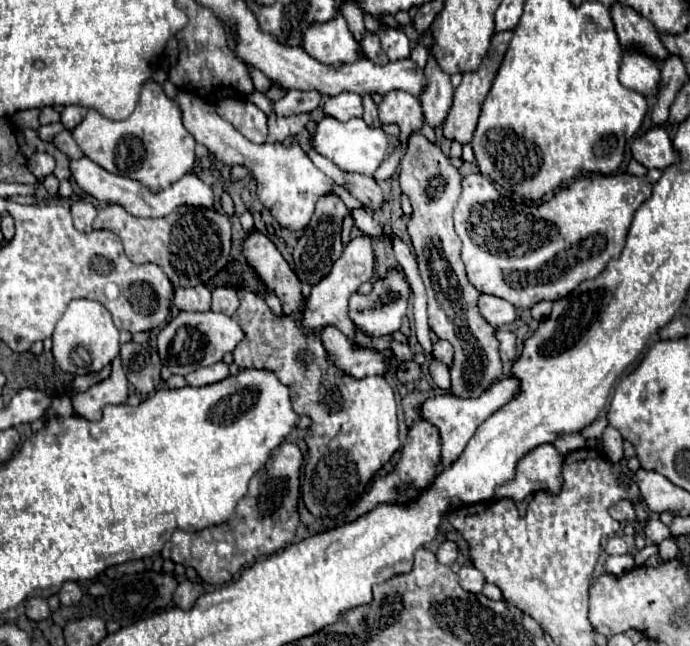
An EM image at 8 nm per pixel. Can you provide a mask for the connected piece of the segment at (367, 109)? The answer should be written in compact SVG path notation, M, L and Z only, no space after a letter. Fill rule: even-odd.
M362 97L364 99L364 121L368 127L380 127L380 119L378 119L378 109L376 103L372 101L372 97Z

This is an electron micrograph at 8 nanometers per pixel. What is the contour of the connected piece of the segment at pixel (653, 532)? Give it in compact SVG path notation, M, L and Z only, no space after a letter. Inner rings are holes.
M650 517L648 519L648 525L644 527L644 535L652 543L662 543L666 537L670 537L670 531L668 531L668 527L658 517Z

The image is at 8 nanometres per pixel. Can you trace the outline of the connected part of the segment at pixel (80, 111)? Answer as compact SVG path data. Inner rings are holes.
M70 105L70 107L66 107L64 111L62 111L62 117L60 117L60 121L62 121L62 125L68 129L68 131L72 131L76 125L80 125L80 121L84 119L84 115L86 115L86 107L74 107L74 105Z

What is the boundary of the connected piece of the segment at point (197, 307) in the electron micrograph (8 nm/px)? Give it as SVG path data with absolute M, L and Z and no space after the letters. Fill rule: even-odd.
M204 285L178 287L174 293L174 305L180 311L208 311L210 309L210 291Z

